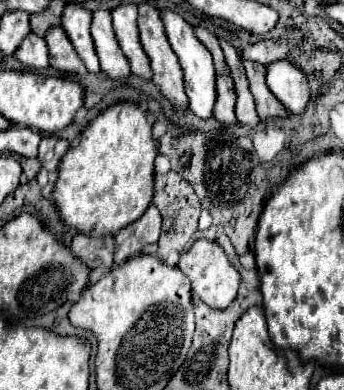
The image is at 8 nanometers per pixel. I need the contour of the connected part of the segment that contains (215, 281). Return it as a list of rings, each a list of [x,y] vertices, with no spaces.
[[[197,240],[191,250],[187,250],[179,264],[181,272],[191,280],[191,290],[195,296],[199,296],[207,306],[211,308],[225,308],[233,302],[233,298],[237,296],[237,288],[239,288],[239,272],[233,268],[233,264],[227,260],[223,248],[217,242],[211,240]]]

